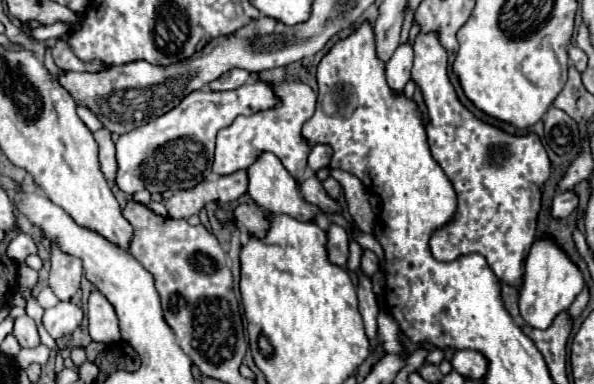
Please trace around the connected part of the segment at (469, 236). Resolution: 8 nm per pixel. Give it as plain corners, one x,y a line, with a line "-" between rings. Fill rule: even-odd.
419,34
415,40
411,80
421,88
427,106
427,142
435,162
457,192
457,210
445,226
433,232
429,248
435,260
453,262
465,254
481,254
505,282
519,286
525,258
535,240
541,210
541,186
549,178
549,156
537,134
509,134
479,120
457,98
447,74
447,50
435,34

